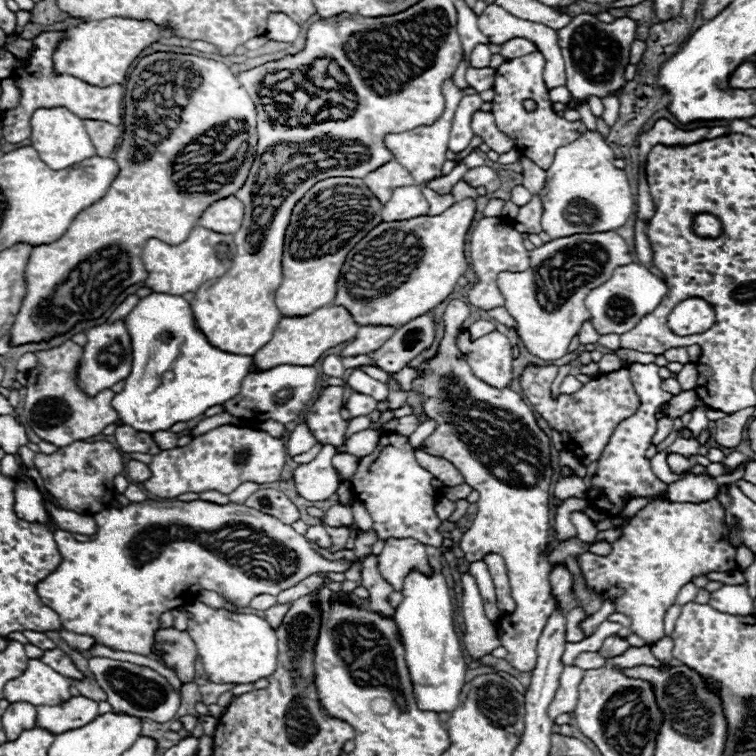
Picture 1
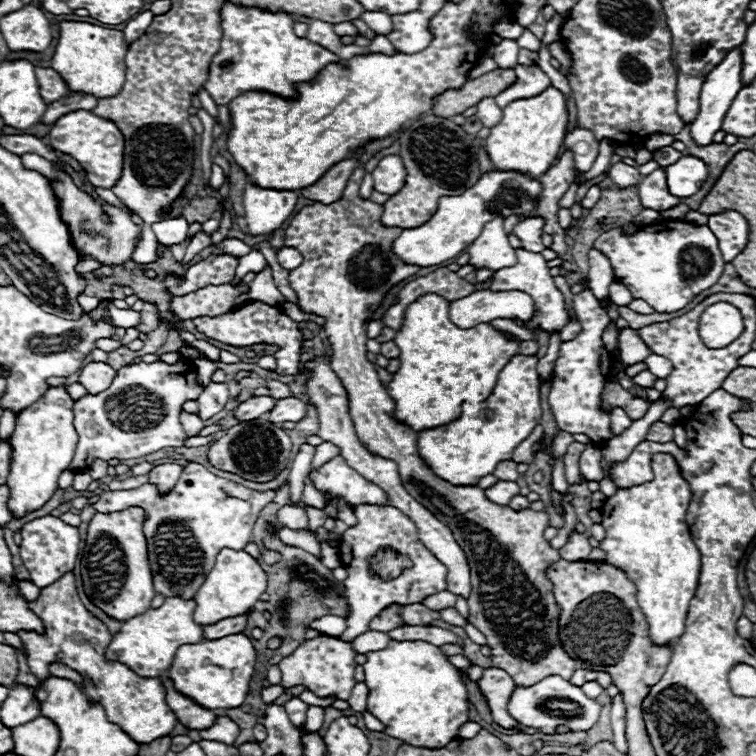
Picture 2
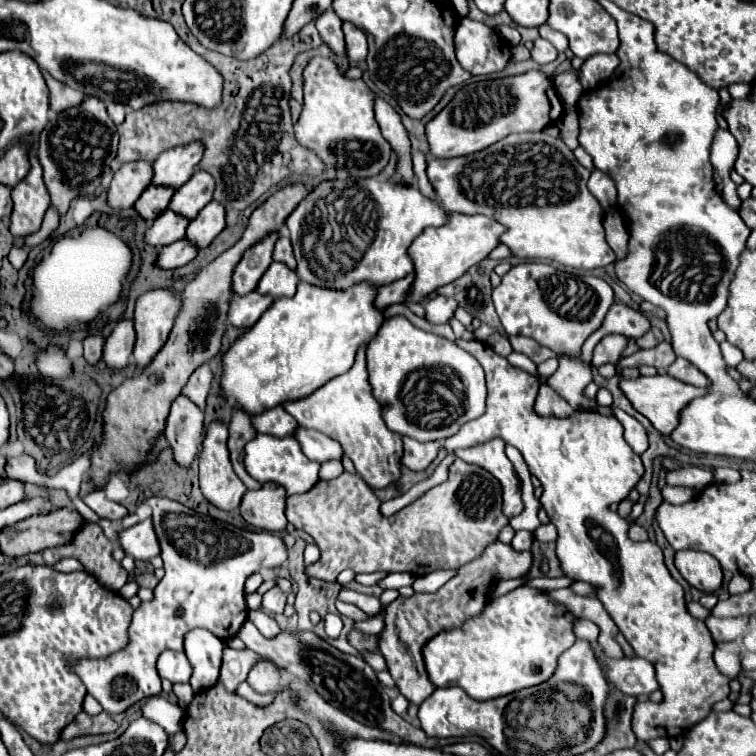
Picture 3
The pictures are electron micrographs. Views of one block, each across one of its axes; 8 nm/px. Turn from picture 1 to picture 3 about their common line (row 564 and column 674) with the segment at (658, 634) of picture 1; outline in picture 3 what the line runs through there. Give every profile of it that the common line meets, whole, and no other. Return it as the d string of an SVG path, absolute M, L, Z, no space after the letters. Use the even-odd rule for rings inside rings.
M456 340L456 344L462 350L470 352L484 368L488 398L486 398L486 412L480 418L464 424L456 436L450 436L444 442L444 448L448 452L454 452L456 448L470 448L470 446L488 442L492 438L502 438L506 444L512 444L514 448L522 452L530 472L538 476L538 480L542 482L544 494L540 500L544 504L544 510L550 516L550 522L558 528L556 552L558 552L564 574L572 580L584 580L598 588L598 598L602 600L602 604L614 618L622 636L634 648L634 654L650 660L656 668L656 678L664 692L664 702L662 704L654 704L654 702L636 704L632 727L638 740L644 742L652 738L680 736L682 732L690 730L694 724L704 720L712 704L728 698L730 680L718 672L712 660L714 640L708 628L704 626L704 622L688 614L686 602L684 602L684 590L670 576L658 544L650 540L646 542L630 540L628 522L610 510L610 504L622 502L644 474L640 456L624 440L622 424L612 416L602 416L592 410L582 410L582 412L576 410L570 418L540 418L534 412L534 400L540 388L540 380L536 376L512 366L504 356L498 356L488 344L480 340L474 340L474 342Z

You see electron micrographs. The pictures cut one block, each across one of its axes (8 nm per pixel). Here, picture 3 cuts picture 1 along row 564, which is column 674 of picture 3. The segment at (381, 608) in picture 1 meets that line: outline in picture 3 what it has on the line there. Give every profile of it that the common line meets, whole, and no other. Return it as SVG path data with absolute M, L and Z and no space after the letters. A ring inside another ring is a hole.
M678 358L670 368L668 368L668 374L674 376L676 380L680 382L686 382L686 384L692 384L692 386L698 386L698 388L706 388L710 382L706 380L706 376L694 366L690 364L688 360L684 358Z

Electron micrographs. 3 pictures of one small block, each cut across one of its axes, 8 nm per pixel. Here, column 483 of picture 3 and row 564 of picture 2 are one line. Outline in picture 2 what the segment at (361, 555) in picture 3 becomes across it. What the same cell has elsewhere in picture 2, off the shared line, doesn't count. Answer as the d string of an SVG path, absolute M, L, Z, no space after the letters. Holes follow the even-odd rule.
M356 168L346 184L346 190L342 194L342 198L338 202L332 204L322 204L322 202L314 202L312 206L304 206L290 222L290 226L285 230L284 246L296 248L300 250L300 254L304 256L302 266L290 270L290 286L298 296L298 306L304 312L312 312L316 316L326 318L324 322L324 332L328 336L328 342L332 346L332 370L336 372L336 376L340 378L346 394L348 394L348 412L350 418L356 426L358 438L360 442L364 442L364 446L370 450L370 454L376 454L380 458L388 458L392 462L396 462L400 478L404 482L404 488L428 510L432 510L432 514L436 514L440 518L440 522L444 522L450 530L452 536L456 538L456 542L460 542L460 548L464 550L466 558L468 558L468 566L470 566L470 598L468 598L468 608L470 608L470 616L468 622L472 626L476 626L488 640L488 646L492 650L492 666L508 670L508 674L512 674L514 682L518 686L532 686L536 682L540 682L546 676L562 676L562 678L572 678L574 670L576 670L576 660L568 656L568 652L562 648L560 636L558 636L558 614L560 608L554 600L552 594L552 582L546 576L546 570L560 560L560 554L556 548L552 548L548 544L548 540L544 540L544 530L550 526L550 518L546 512L534 512L534 510L512 510L508 506L498 506L494 502L490 502L484 496L484 490L478 486L452 486L444 480L440 480L438 476L434 476L434 472L424 464L424 460L418 456L418 448L416 448L416 440L418 434L414 430L410 430L408 426L400 424L394 418L394 400L388 396L386 388L382 386L374 364L366 358L366 326L370 316L374 314L372 310L376 310L382 300L386 298L386 294L390 292L392 286L396 286L398 282L406 280L408 276L416 274L420 270L420 266L412 266L402 262L402 258L398 258L392 252L392 244L394 240L400 236L402 228L388 228L380 222L382 218L382 206L370 200L362 200L358 196L358 188L362 182L362 176L366 172L362 168Z

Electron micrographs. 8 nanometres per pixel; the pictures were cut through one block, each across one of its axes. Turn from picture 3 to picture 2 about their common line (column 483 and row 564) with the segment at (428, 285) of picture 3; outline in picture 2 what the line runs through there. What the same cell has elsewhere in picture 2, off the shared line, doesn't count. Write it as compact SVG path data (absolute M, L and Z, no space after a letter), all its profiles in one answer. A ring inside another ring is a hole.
M224 548L216 556L216 564L210 570L206 582L196 592L196 610L194 618L196 622L208 626L212 622L218 622L220 618L232 618L232 614L244 614L244 610L252 608L256 600L264 594L268 586L268 576L262 570L262 566L244 550L232 550Z

